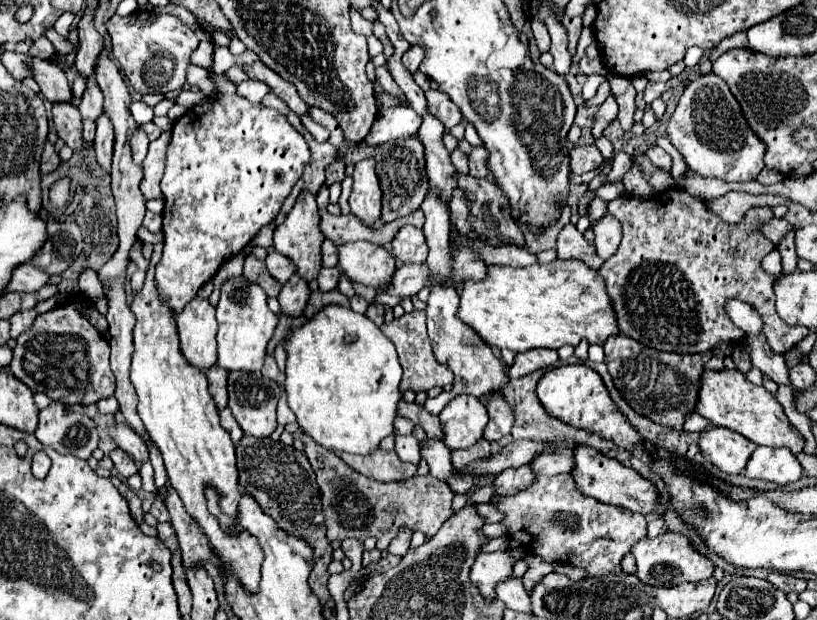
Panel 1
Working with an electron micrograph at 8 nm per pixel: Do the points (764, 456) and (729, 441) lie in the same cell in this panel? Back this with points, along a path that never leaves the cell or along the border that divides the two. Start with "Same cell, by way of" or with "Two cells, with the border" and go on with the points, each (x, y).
Two cells, with the border (743, 474), (752, 453), (759, 446)

